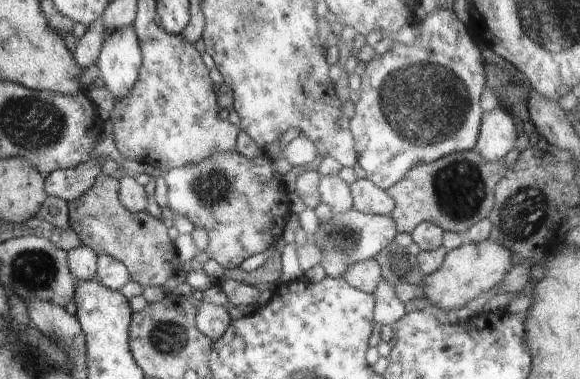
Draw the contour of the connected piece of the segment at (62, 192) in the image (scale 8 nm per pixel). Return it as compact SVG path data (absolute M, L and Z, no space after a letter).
M105 156L90 158L76 167L56 169L44 180L44 191L48 196L58 197L70 203L82 197L101 172Z

